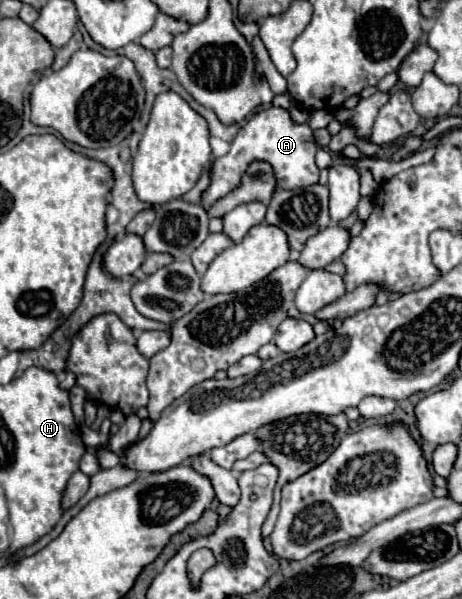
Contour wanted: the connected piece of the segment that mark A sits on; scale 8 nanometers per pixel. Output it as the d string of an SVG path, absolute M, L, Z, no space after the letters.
M269 107L261 113L255 113L237 133L235 141L231 143L231 151L219 159L215 159L211 171L211 185L203 193L201 205L209 209L217 199L227 195L231 189L235 189L241 181L241 175L245 173L247 165L255 159L269 161L277 175L277 187L279 189L297 189L297 187L309 187L319 181L319 167L315 162L318 145L314 139L313 131L309 125L297 125L291 121L287 109Z

